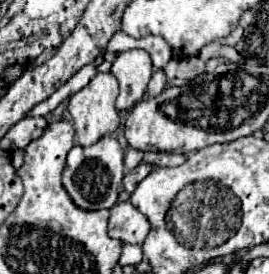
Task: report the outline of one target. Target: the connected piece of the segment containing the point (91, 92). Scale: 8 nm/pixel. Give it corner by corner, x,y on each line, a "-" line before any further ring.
100,72
90,80
90,84
86,84
80,92
70,96
68,112
74,122
78,146
92,146
102,136
112,134
120,126
120,118
114,108
116,96
118,96
118,80
112,74
100,74

